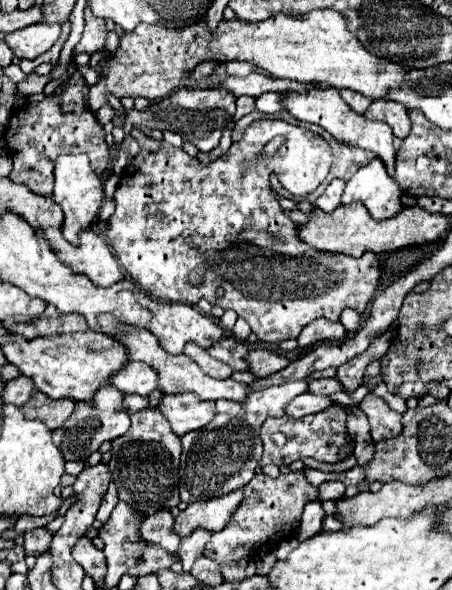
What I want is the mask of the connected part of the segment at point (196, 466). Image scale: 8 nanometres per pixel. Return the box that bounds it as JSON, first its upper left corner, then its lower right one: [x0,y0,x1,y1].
[180,380,308,504]

